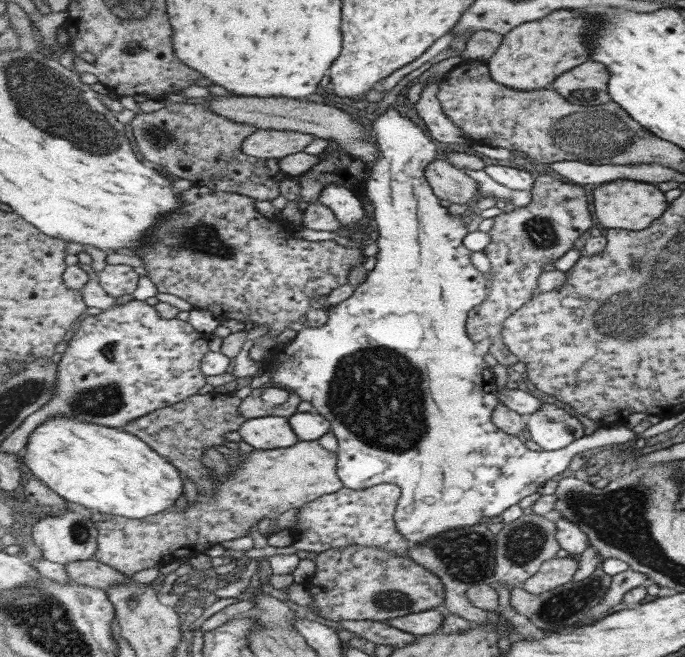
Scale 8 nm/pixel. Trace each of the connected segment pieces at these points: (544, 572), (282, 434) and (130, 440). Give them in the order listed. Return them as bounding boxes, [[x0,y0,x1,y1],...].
[[524,557,579,594],[240,413,301,450],[22,415,184,519]]

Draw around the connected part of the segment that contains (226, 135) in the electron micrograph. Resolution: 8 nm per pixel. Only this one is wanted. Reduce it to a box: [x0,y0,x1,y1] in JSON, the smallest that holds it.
[131,103,291,200]

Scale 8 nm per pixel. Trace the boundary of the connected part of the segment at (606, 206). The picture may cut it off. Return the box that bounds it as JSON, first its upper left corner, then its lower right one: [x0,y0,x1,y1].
[594,180,669,230]

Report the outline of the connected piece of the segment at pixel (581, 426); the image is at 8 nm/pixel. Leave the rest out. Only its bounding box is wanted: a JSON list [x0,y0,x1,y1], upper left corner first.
[528,402,586,451]

